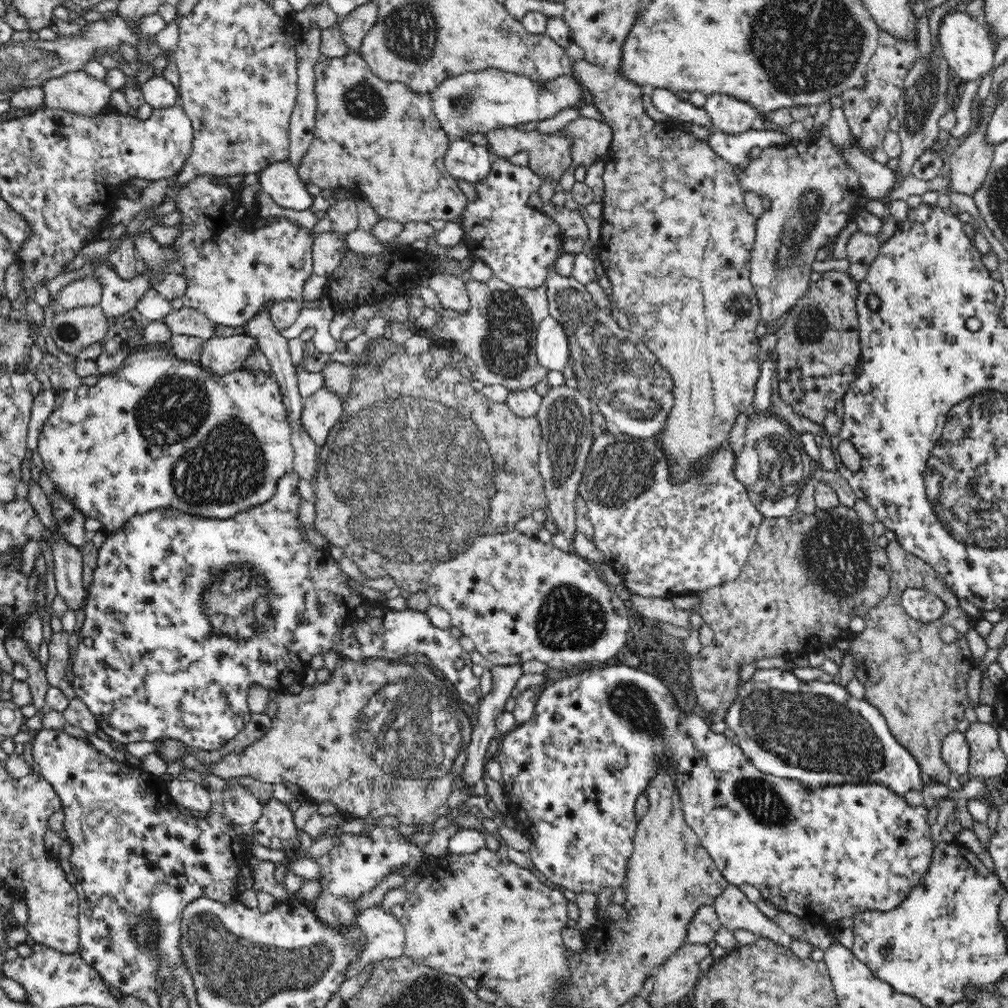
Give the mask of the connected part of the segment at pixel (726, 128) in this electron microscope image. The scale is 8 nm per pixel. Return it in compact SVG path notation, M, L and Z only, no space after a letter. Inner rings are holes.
M724 94L707 96L704 108L712 120L712 126L708 126L707 131L700 131L701 138L708 138L714 133L742 134L752 128L756 118L763 116L751 104Z

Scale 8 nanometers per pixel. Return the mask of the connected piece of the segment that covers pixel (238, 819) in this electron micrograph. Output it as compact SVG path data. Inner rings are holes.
M230 784L223 790L224 813L234 825L255 824L263 816L262 802L244 786Z

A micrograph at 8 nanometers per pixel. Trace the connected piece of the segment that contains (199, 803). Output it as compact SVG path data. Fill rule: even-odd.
M174 779L168 782L168 787L178 806L196 813L208 813L211 810L213 802L210 793L200 784L192 780Z

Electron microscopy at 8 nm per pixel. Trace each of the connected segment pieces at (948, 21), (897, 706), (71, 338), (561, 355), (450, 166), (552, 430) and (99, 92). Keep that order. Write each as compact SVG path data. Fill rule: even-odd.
M958 11L943 18L943 23L939 26L939 46L942 54L946 57L949 67L954 70L965 82L974 82L983 80L990 72L994 72L994 54L996 47L990 40L988 32L984 25L976 20L970 19L970 16Z
M898 540L890 541L885 548L890 563L890 594L882 598L880 602L870 609L864 616L867 622L865 631L859 634L851 642L849 652L854 656L858 670L855 676L865 686L864 698L874 705L886 719L890 732L895 739L916 759L920 772L927 774L931 780L940 783L948 783L952 776L951 768L944 762L941 746L944 737L952 731L956 731L958 724L962 722L963 714L968 708L968 692L966 682L970 676L970 670L977 666L972 656L968 641L964 634L975 626L973 618L964 613L958 605L958 600L948 586L924 559L907 551ZM906 590L924 590L934 597L939 597L944 602L942 621L922 623L912 618L901 605L901 597ZM941 626L953 626L960 634L960 640L954 643L946 643L939 637Z
M100 305L57 310L50 337L58 351L78 356L95 342L102 342L109 325Z
M548 316L541 322L535 342L537 360L540 366L548 371L563 372L571 357L569 340L559 322Z
M467 138L451 141L446 151L447 171L460 180L476 182L482 180L492 164L492 154L486 145L472 143Z
M563 385L551 388L550 393L541 401L536 416L541 429L539 471L549 500L546 511L550 512L552 520L570 541L574 538L577 528L575 502L580 496L579 484L597 435L591 411L593 408L594 404L585 394L577 388Z
M85 70L50 78L40 87L46 107L61 108L84 116L97 116L100 110L109 105L112 93L118 91Z

